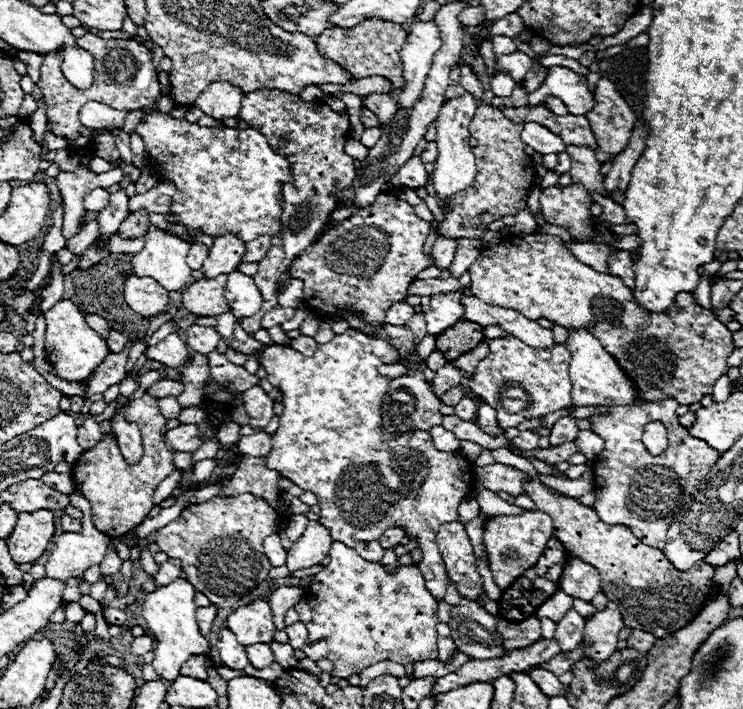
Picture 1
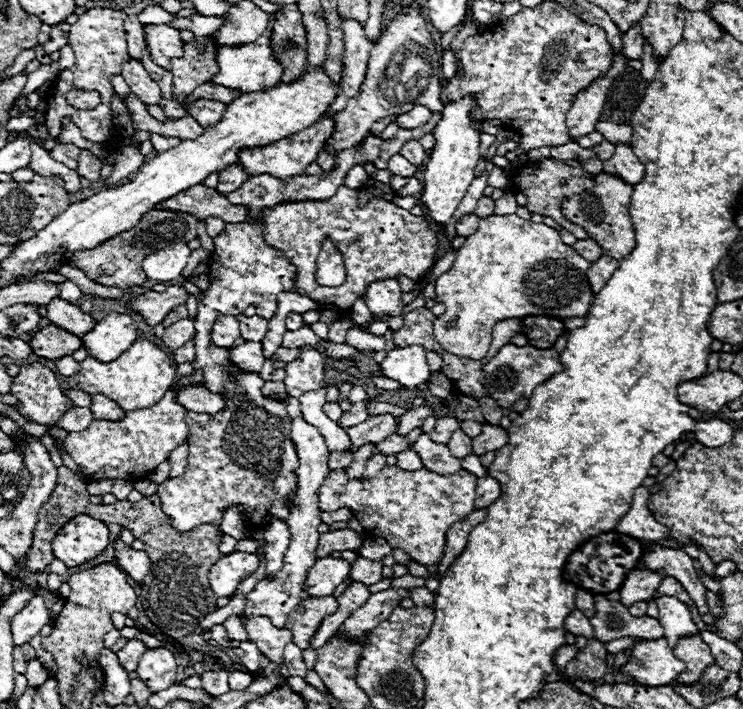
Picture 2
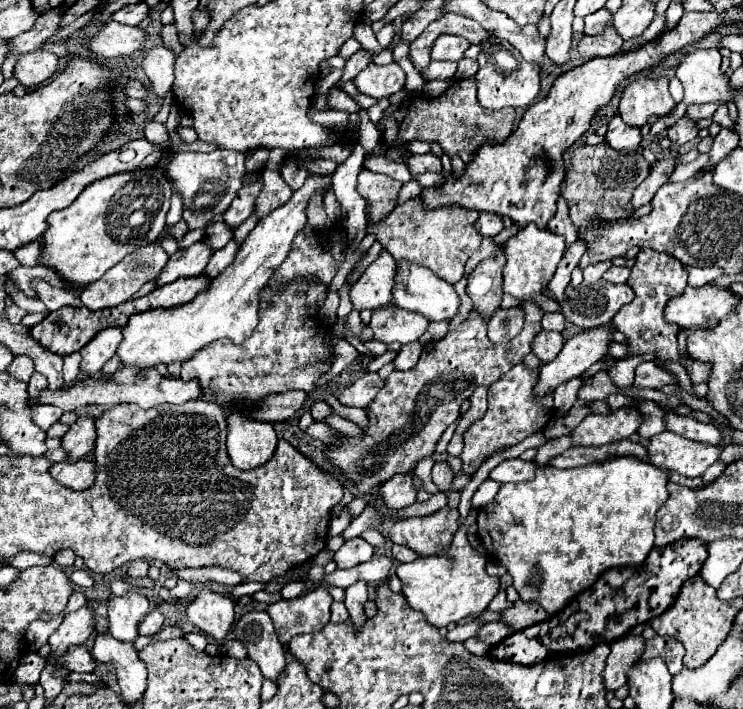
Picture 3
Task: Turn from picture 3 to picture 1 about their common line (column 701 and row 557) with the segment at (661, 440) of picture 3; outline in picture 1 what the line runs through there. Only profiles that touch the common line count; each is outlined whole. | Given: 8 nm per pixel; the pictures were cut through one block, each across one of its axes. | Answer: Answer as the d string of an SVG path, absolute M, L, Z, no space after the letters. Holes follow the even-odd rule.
M462 522L442 524L436 540L450 582L458 588L458 592L464 598L476 600L480 604L480 596L484 594L484 584L482 576L478 574L476 556L468 540L468 534L464 530L464 524Z

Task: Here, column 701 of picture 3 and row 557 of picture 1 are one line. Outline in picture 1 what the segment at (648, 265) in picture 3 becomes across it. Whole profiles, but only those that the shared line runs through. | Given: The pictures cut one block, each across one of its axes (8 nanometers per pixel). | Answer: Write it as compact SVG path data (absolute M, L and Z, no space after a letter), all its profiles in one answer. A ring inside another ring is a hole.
M378 540L374 542L360 542L360 548L356 550L360 556L364 556L364 560L382 560L384 556L384 548L378 544Z

